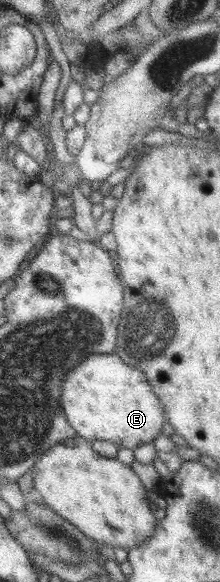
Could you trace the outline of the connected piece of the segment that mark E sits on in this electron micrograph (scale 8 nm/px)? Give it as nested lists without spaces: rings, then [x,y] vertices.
[[[88,355],[72,367],[62,385],[60,385],[60,406],[68,425],[76,436],[91,442],[92,440],[114,443],[117,449],[134,450],[142,443],[151,443],[161,433],[162,424],[166,422],[160,400],[150,391],[143,373],[138,369],[122,363],[116,355]]]

